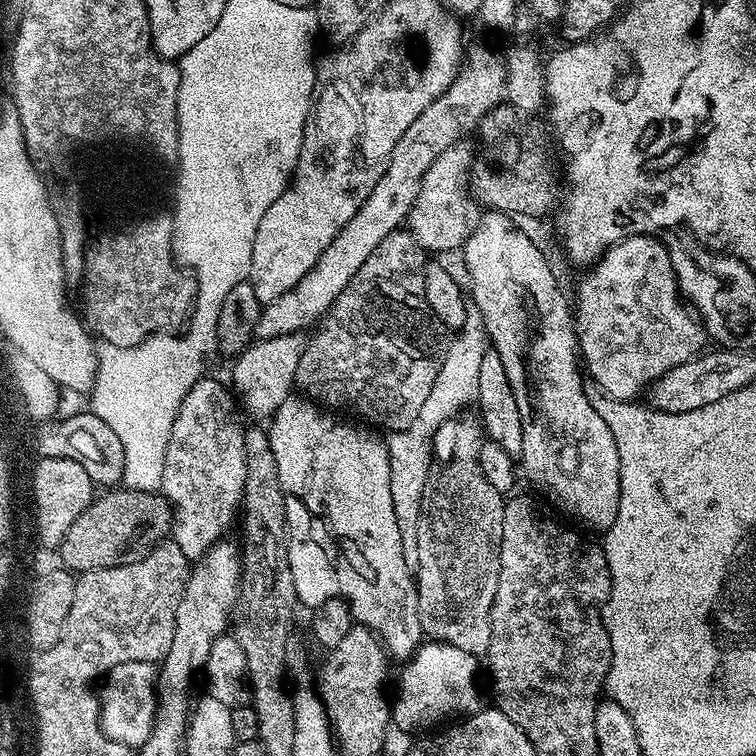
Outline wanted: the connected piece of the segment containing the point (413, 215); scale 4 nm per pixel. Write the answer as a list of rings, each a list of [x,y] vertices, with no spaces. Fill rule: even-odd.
[[[464,142],[452,144],[433,162],[422,178],[418,198],[408,211],[407,231],[411,232],[425,253],[463,249],[480,221],[482,208],[472,197],[468,186],[474,152],[466,145]]]

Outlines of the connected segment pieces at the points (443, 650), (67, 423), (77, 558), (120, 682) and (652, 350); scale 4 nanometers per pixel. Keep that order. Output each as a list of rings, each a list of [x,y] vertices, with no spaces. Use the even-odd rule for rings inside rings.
[[[421,643],[415,654],[403,665],[400,672],[400,689],[390,704],[390,720],[404,732],[415,728],[431,729],[439,720],[473,715],[483,709],[482,694],[478,686],[479,659],[468,651],[449,644]]]
[[[90,410],[76,412],[73,416],[66,417],[65,420],[60,419],[53,419],[39,429],[40,437],[36,440],[39,455],[50,458],[70,458],[70,462],[78,462],[78,466],[82,466],[86,470],[86,474],[90,474],[93,485],[119,485],[124,479],[124,455],[122,454],[122,442],[118,442],[118,434],[114,434],[114,430],[110,430],[110,426],[106,426],[106,422],[102,422],[102,418],[98,418]]]
[[[125,487],[107,492],[110,493],[97,495],[91,506],[74,520],[60,544],[61,565],[73,573],[135,564],[171,535],[172,505],[161,493]]]
[[[128,662],[114,666],[103,681],[104,689],[99,689],[100,727],[114,742],[120,742],[126,747],[138,750],[150,738],[152,723],[156,721],[156,686],[158,683],[158,668],[153,662]]]
[[[627,236],[604,251],[604,255],[587,269],[588,272],[580,280],[576,288],[576,300],[574,296],[574,323],[578,337],[578,356],[582,361],[583,371],[587,379],[593,380],[607,396],[613,396],[616,400],[635,401],[640,391],[647,389],[655,380],[662,378],[670,370],[674,370],[679,364],[688,360],[695,360],[705,351],[706,333],[703,323],[690,311],[689,305],[682,299],[676,284],[676,271],[672,268],[672,259],[668,253],[668,247],[661,244],[654,236]]]

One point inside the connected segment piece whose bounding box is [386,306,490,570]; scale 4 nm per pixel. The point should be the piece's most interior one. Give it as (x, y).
(410, 451)

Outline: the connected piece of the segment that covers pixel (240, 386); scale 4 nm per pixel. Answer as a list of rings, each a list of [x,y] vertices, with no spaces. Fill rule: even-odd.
[[[303,333],[278,335],[270,339],[257,339],[248,345],[247,350],[235,359],[232,370],[232,390],[239,402],[256,416],[271,417],[278,406],[291,395],[295,385],[298,362],[301,361],[302,350],[306,343]]]

